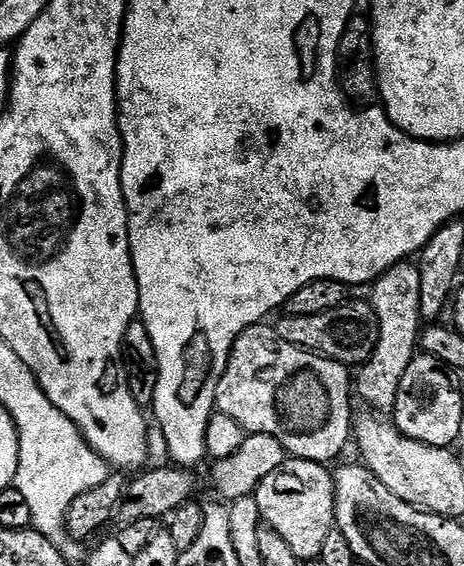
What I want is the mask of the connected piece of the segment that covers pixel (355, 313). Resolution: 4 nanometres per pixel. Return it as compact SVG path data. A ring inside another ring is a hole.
M347 300L346 304L332 311L324 311L320 315L307 317L283 316L282 322L277 322L278 337L284 343L292 343L296 347L306 349L310 353L318 353L329 361L338 361L347 367L361 367L376 351L378 342L378 320L376 311L369 300Z

